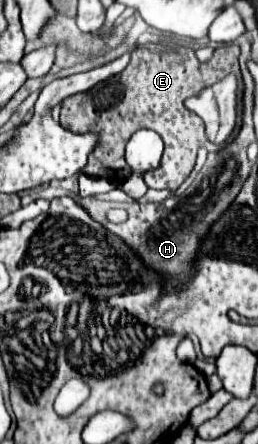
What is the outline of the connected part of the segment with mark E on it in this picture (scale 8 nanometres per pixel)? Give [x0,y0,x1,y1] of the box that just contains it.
[60,44,240,190]

